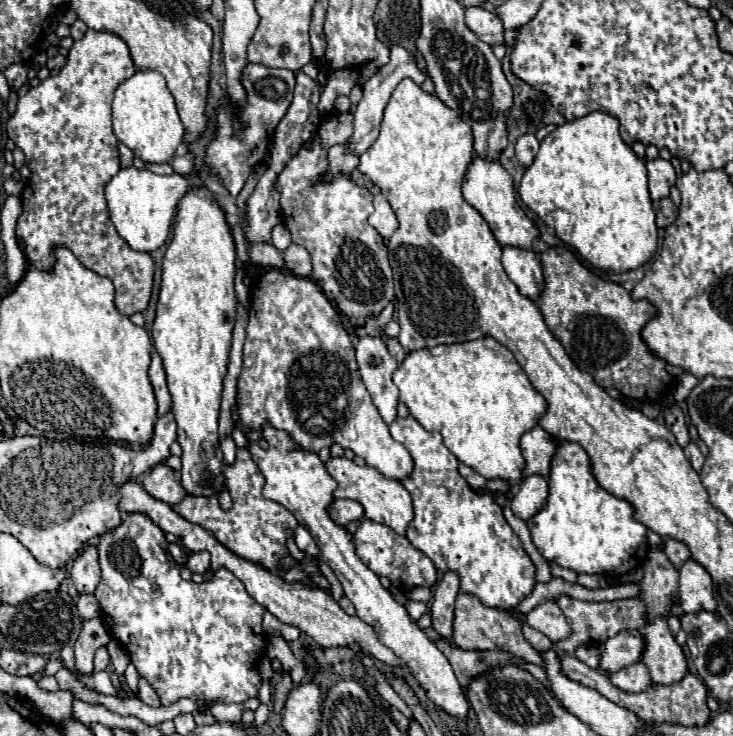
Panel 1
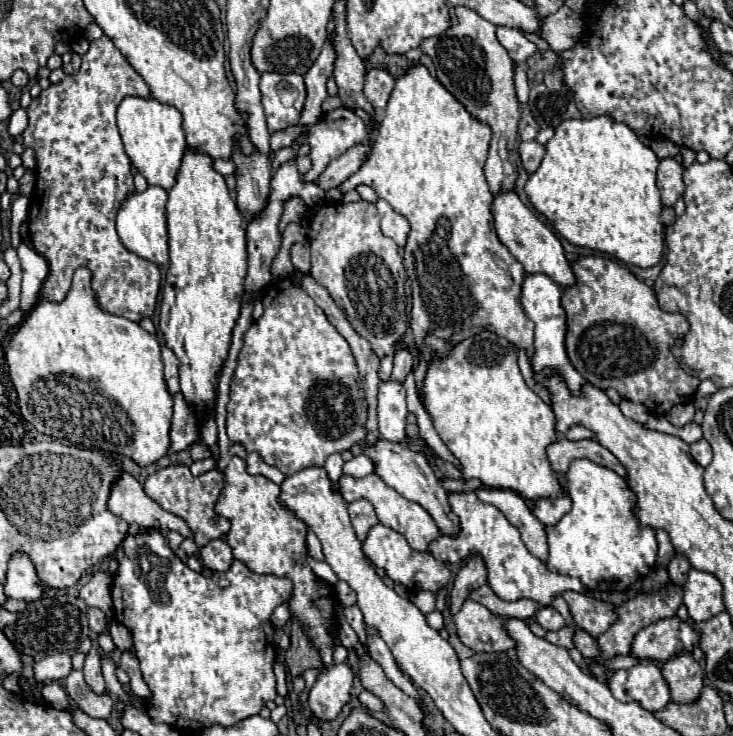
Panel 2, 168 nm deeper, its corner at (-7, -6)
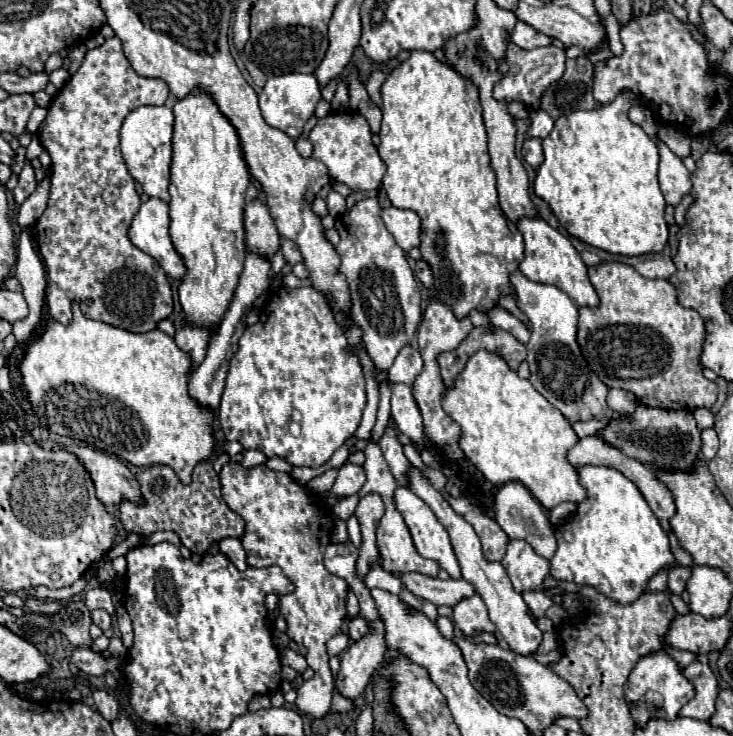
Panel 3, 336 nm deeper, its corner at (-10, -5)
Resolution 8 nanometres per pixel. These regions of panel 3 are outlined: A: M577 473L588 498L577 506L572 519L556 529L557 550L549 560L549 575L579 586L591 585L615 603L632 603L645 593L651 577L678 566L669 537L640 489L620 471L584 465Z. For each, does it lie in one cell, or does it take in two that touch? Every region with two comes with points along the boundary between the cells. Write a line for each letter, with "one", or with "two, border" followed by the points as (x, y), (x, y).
A: one

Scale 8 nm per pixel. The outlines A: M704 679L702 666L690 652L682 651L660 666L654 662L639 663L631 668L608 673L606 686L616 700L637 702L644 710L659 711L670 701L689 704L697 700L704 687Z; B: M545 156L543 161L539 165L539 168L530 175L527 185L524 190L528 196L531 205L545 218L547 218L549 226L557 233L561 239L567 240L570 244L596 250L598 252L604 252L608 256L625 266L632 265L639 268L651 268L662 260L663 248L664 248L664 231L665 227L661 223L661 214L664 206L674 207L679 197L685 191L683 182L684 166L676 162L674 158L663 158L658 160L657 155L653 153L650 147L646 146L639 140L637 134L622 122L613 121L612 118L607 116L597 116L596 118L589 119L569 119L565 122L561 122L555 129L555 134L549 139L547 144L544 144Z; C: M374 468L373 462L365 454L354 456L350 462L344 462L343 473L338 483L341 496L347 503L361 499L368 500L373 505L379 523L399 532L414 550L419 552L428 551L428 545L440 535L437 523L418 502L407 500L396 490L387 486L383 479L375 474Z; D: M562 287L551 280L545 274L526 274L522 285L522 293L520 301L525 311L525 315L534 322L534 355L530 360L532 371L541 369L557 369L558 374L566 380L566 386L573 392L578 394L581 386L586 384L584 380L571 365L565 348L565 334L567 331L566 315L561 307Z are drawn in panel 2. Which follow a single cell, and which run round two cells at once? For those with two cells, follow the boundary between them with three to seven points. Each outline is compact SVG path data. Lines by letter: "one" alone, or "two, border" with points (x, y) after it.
A: two, border (659, 666), (666, 683), (671, 700)
B: two, border (659, 160), (655, 170), (655, 185), (661, 202), (664, 205)
C: two, border (373, 472), (360, 477), (343, 473)
D: one

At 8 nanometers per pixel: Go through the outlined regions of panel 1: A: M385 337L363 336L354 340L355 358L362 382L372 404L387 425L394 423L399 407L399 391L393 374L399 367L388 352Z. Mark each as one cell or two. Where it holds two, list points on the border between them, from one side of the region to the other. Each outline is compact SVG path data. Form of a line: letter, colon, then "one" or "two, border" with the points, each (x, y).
A: one

